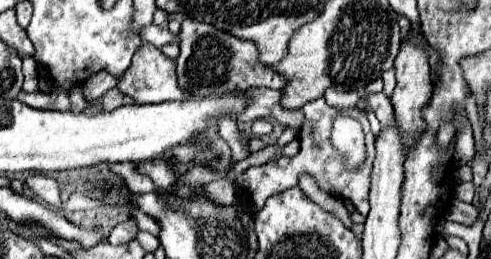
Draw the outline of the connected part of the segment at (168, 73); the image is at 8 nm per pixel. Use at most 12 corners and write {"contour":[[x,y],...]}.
{"contour":[[143,43],[117,89],[135,103],[189,99],[175,61]]}

